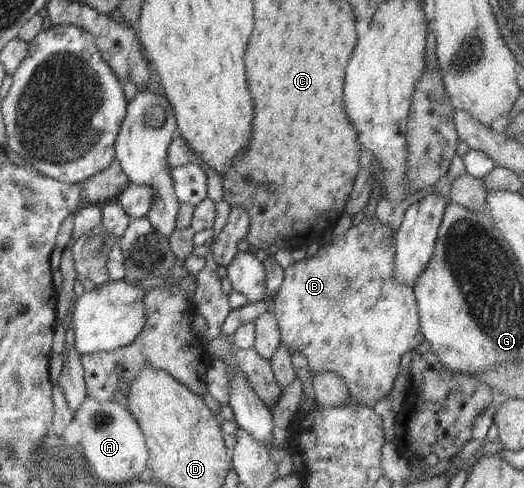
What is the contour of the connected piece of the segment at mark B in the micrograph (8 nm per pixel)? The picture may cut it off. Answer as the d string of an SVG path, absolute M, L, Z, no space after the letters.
M375 217L364 218L359 224L352 225L347 230L344 237L332 238L319 248L318 252L310 258L304 259L291 264L284 270L284 279L279 287L277 293L274 294L273 302L273 316L276 318L281 342L288 348L291 356L295 350L301 351L305 358L307 358L311 376L315 373L334 372L338 374L347 385L351 397L357 397L363 404L372 407L379 399L389 395L393 388L393 382L397 374L400 372L399 364L401 356L411 349L415 349L425 342L424 334L420 327L419 311L417 308L417 299L414 297L414 292L409 286L399 286L397 280L393 278L395 268L396 255L396 239L394 238L394 231L384 225Z

